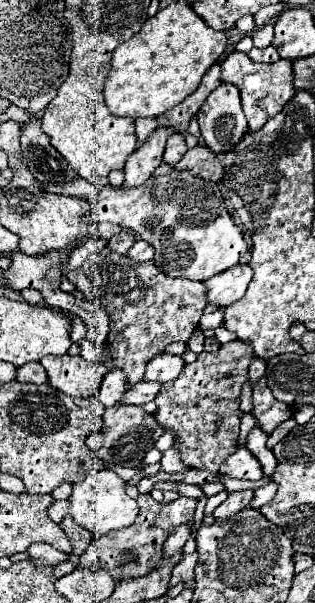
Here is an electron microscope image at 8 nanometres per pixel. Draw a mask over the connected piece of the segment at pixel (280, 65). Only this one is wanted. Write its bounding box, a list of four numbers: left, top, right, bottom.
[221,52,295,130]

